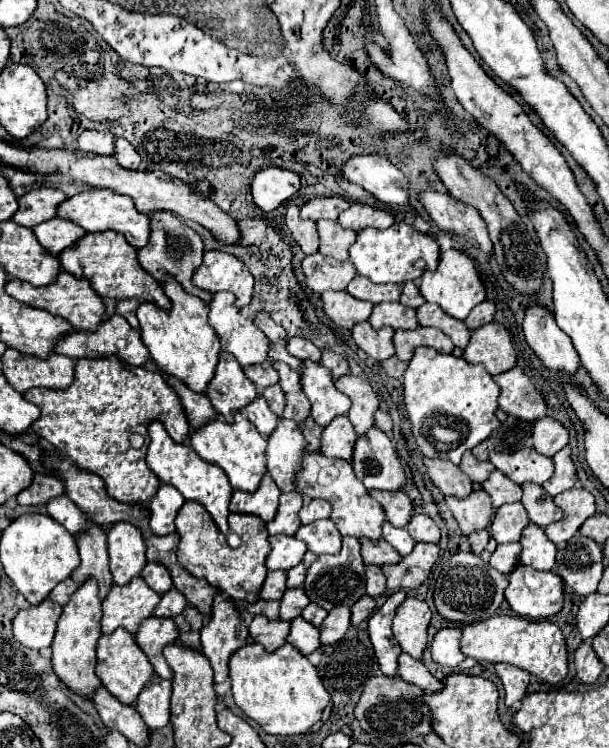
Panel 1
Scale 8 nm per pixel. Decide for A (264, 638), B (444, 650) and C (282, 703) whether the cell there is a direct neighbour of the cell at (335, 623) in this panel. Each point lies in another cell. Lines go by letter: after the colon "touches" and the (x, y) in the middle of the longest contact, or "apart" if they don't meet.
A: apart
B: apart
C: touches (319, 635)

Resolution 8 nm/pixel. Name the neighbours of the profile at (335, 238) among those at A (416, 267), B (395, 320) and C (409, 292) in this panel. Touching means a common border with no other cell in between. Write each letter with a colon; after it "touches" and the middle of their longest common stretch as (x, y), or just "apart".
A: touches (351, 245)
B: apart
C: apart

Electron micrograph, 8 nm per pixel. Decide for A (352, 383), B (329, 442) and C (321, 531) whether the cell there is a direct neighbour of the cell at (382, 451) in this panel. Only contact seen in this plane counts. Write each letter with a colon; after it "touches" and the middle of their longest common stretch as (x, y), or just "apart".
A: touches (367, 431)
B: touches (353, 449)
C: apart

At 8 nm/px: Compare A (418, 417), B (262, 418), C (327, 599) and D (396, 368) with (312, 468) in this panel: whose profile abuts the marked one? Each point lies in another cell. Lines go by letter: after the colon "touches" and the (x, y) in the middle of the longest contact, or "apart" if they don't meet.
A: apart
B: apart
C: touches (350, 536)
D: apart

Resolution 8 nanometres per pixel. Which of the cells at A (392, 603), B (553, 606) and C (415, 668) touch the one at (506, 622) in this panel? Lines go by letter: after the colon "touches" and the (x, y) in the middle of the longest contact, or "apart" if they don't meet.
A: apart
B: touches (530, 618)
C: apart

